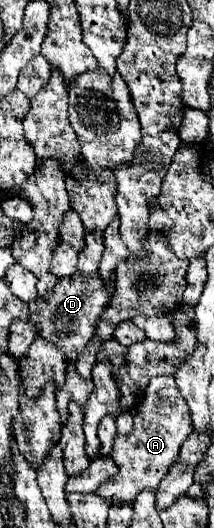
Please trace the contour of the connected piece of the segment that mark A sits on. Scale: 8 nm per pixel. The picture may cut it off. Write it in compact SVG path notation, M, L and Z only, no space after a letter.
M171 375L153 377L145 389L143 401L137 405L133 415L133 431L125 437L117 435L113 443L111 459L115 459L119 471L115 479L107 479L99 487L99 495L109 501L133 501L141 489L157 487L167 469L177 461L181 443L191 435L191 413L187 401L179 395Z

